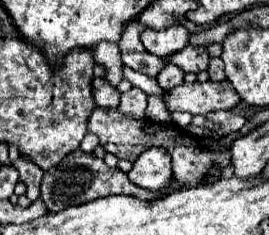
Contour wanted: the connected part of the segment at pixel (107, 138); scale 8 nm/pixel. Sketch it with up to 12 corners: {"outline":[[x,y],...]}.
{"outline":[[95,108],[87,130],[107,152],[135,162],[151,146],[173,158],[179,184],[231,166],[175,122]]}

